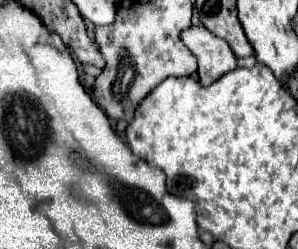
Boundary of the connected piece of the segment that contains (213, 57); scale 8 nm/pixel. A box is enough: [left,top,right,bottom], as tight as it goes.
[182,25,236,85]

